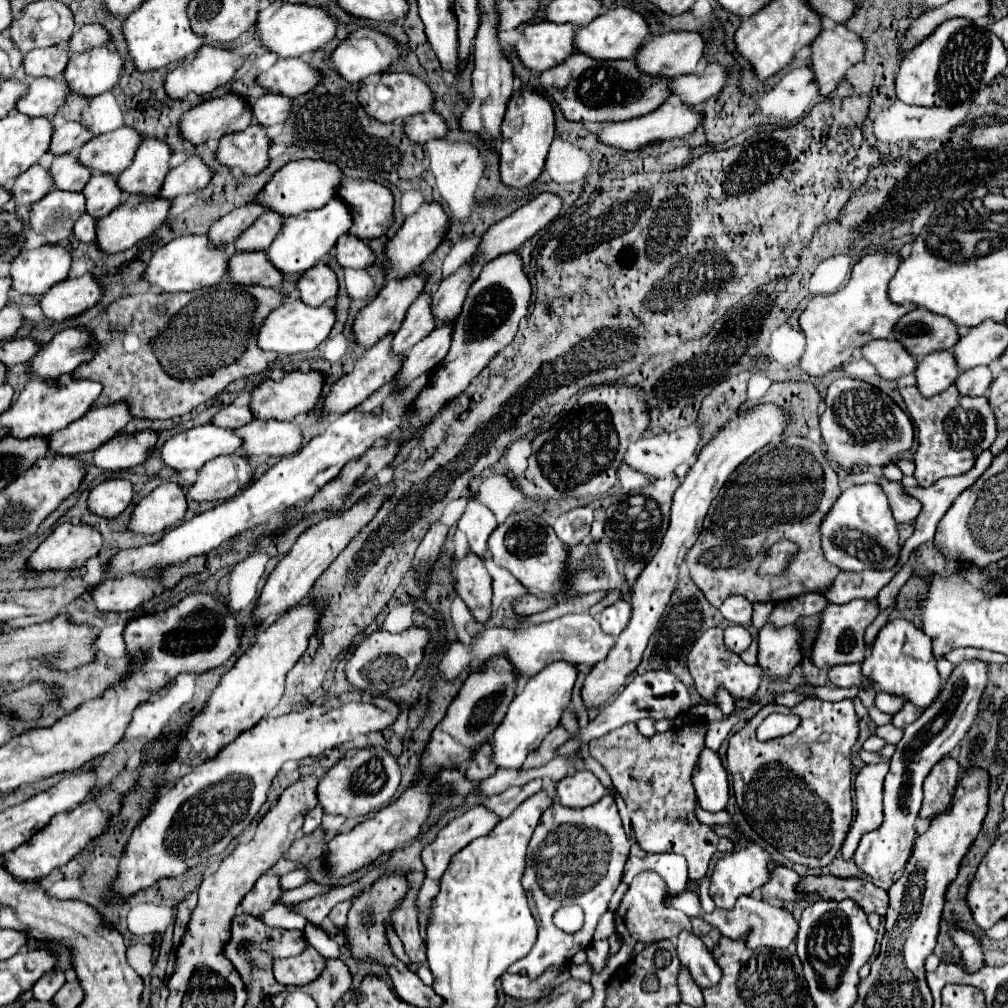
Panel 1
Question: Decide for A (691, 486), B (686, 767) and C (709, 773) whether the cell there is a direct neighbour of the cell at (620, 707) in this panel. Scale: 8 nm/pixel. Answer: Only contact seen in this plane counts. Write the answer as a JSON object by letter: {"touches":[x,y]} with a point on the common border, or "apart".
{"A":{"touches":[616,693]},"B":{"touches":[612,731]},"C":"apart"}

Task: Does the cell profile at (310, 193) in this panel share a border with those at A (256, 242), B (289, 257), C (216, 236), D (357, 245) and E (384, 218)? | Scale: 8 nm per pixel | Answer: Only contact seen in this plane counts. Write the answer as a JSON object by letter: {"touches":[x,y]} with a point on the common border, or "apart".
{"A":{"touches":[276,211]},"B":{"touches":[311,209]},"C":{"touches":[261,203]},"D":"apart","E":{"touches":[339,186]}}

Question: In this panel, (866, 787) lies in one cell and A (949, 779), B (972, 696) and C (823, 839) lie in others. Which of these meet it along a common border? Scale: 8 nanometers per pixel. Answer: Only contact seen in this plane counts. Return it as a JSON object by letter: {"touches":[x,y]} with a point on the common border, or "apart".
{"A":"apart","B":{"touches":[883,813]},"C":{"touches":[845,837]}}

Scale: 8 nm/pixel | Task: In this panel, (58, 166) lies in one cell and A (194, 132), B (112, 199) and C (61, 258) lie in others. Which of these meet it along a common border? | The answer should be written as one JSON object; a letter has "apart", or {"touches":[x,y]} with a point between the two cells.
{"A":"apart","B":{"touches":[87,180]},"C":"apart"}

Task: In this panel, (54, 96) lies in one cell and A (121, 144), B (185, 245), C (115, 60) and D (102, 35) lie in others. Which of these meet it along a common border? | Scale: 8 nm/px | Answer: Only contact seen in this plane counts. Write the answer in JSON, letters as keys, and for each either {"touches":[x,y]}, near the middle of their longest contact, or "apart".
{"A":"apart","B":"apart","C":{"touches":[67,83]},"D":"apart"}

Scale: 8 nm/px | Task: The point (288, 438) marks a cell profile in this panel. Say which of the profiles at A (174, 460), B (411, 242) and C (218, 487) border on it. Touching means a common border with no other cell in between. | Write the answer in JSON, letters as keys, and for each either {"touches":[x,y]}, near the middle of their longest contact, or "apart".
{"A":{"touches":[242,438]},"B":"apart","C":{"touches":[244,454]}}

